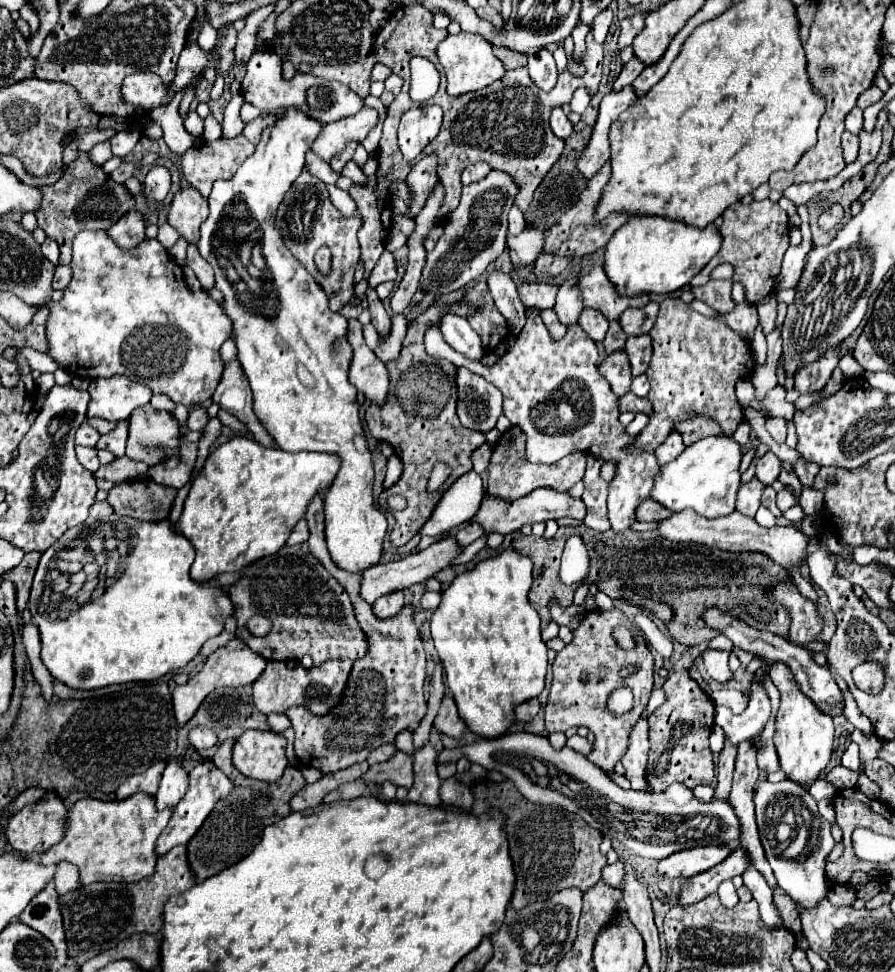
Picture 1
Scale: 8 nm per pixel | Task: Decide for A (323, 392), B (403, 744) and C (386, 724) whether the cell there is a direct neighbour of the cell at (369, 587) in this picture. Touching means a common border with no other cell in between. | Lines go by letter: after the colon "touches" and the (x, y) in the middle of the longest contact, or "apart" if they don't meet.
A: touches (370, 566)
B: apart
C: touches (359, 591)

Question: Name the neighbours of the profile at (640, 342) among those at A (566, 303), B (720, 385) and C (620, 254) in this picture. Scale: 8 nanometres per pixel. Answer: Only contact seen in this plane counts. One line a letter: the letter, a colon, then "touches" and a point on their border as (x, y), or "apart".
A: apart
B: touches (651, 351)
C: apart

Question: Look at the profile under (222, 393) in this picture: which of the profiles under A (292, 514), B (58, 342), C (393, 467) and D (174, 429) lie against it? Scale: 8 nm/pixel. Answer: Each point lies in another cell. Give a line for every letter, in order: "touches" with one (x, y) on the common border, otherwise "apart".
A: touches (259, 441)
B: touches (219, 381)
C: apart
D: apart

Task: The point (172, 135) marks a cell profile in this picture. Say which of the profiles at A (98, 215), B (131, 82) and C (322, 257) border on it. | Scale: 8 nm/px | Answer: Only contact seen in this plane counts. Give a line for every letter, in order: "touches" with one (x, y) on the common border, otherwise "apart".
A: apart
B: touches (154, 108)
C: apart

